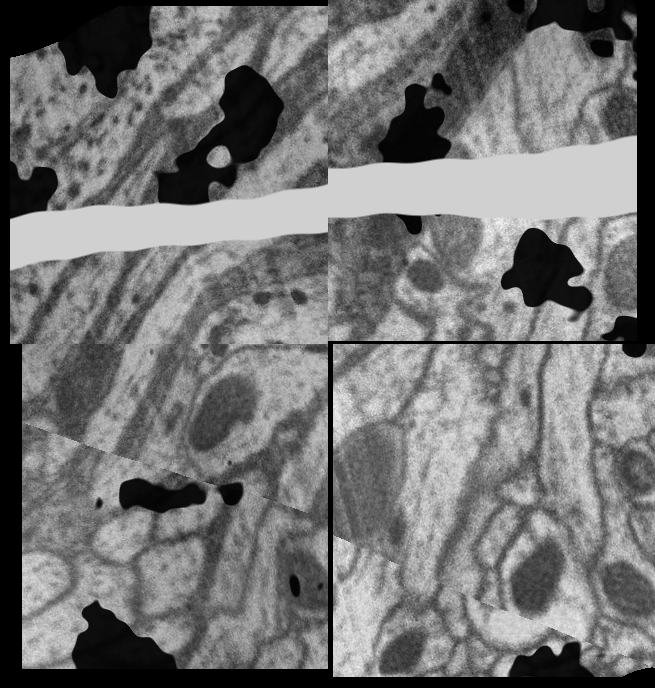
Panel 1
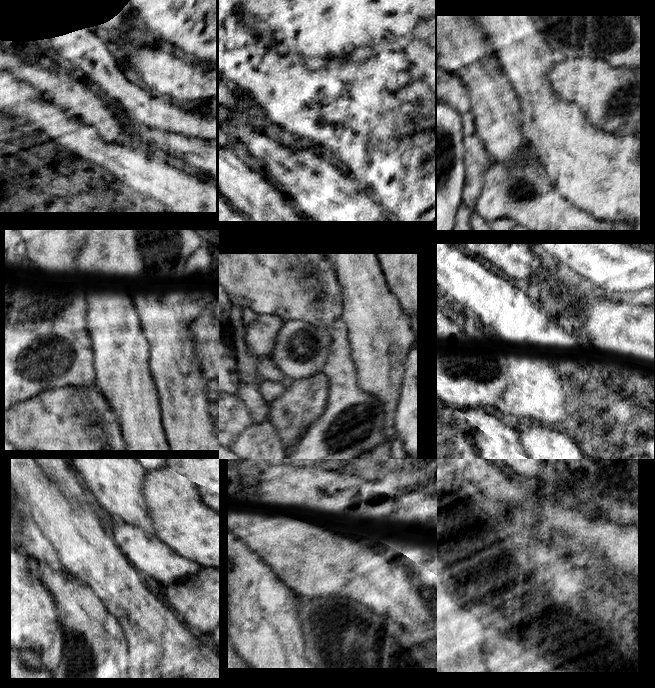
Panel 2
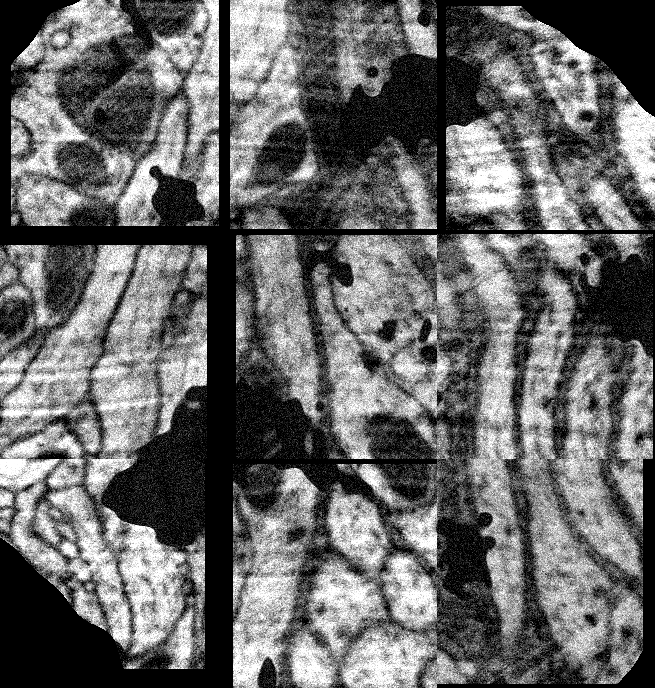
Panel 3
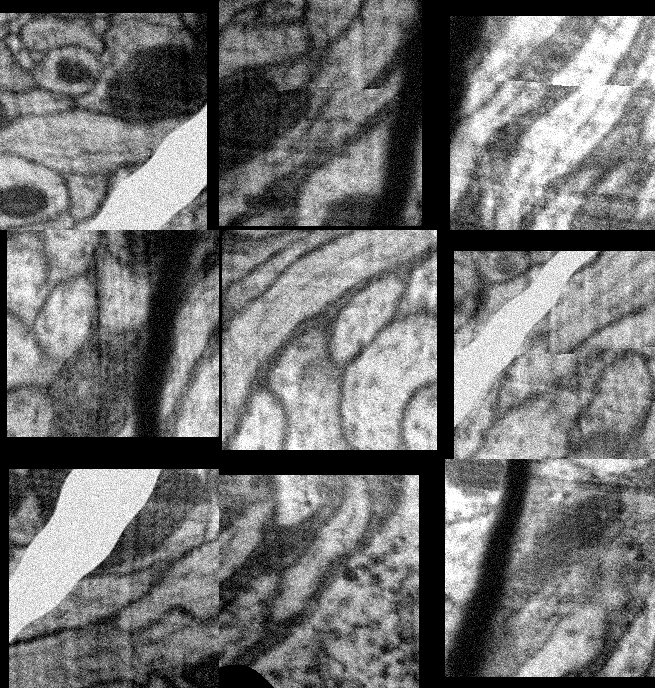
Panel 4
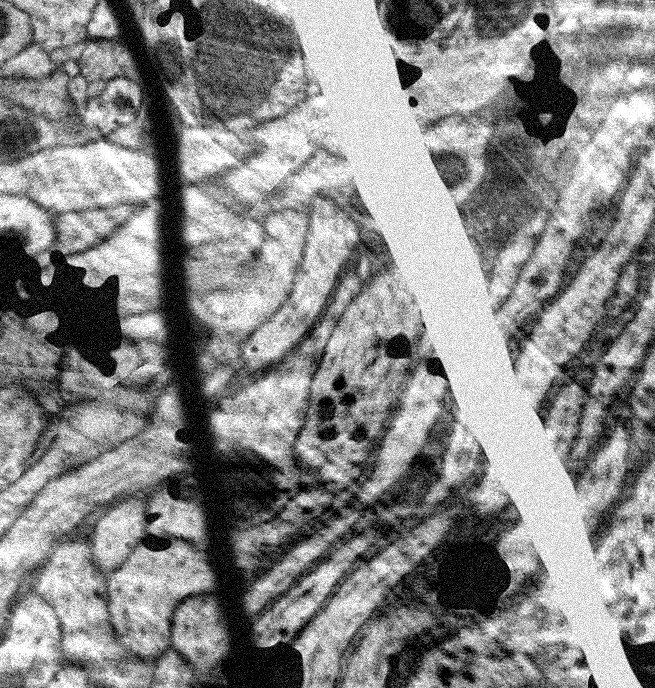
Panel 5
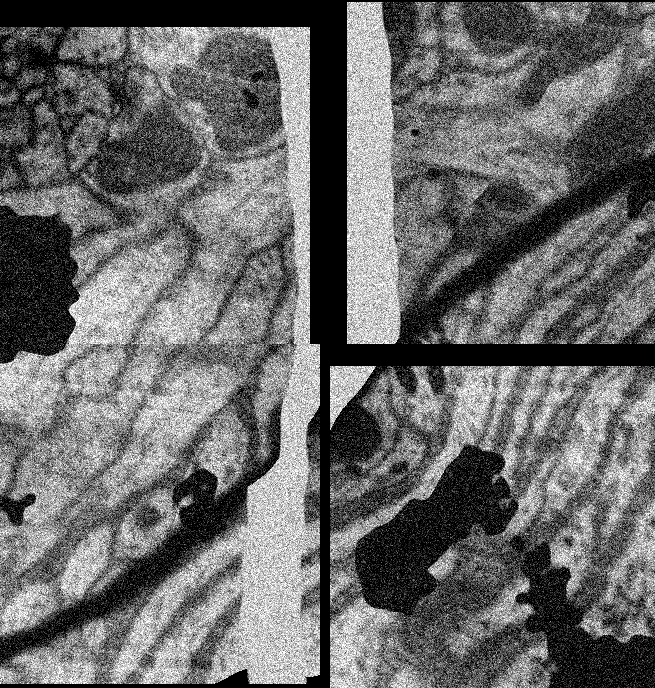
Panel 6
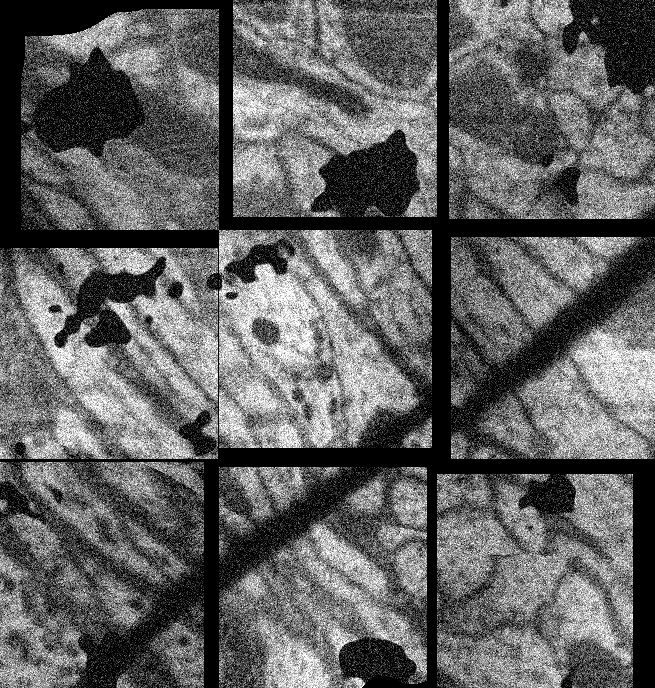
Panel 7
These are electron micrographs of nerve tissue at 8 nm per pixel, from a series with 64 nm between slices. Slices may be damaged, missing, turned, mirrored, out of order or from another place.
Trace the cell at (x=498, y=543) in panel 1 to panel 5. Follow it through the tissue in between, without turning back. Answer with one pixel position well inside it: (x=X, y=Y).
(x=80, y=229)

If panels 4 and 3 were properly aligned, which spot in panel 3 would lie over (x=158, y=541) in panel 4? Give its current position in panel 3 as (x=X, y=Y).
(x=151, y=104)

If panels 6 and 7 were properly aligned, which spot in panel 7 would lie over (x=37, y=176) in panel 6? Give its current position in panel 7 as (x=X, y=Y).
(x=618, y=163)

